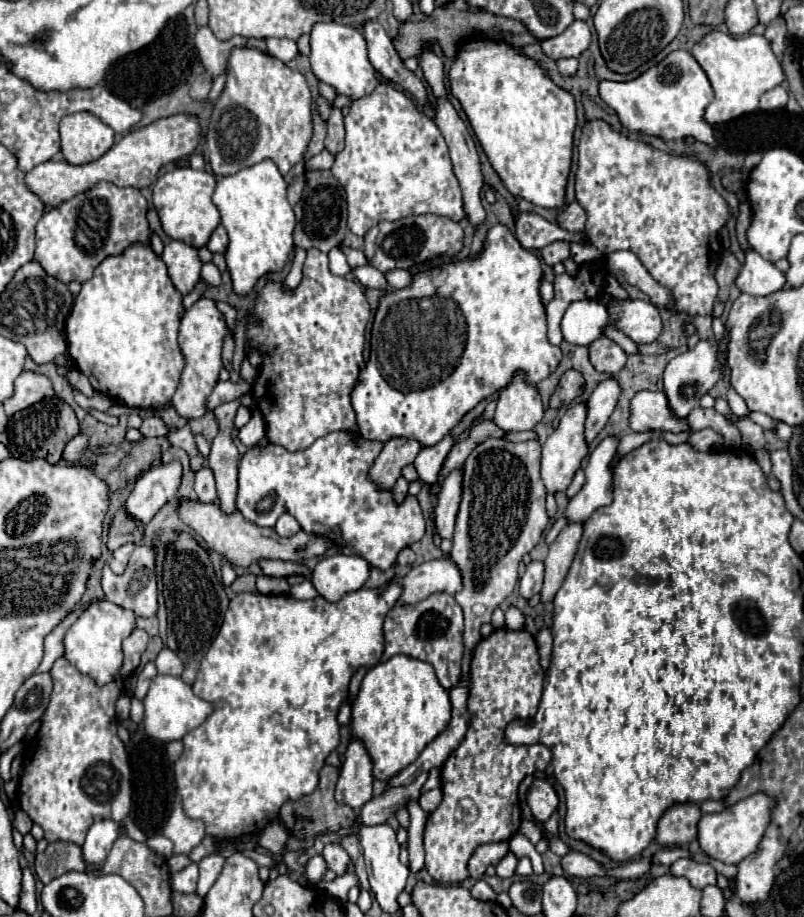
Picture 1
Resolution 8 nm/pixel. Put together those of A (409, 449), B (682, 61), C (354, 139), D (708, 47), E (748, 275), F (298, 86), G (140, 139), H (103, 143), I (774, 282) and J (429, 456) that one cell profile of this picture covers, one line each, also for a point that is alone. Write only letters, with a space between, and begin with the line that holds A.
A
B
C
D
E I
F
G
H
J

